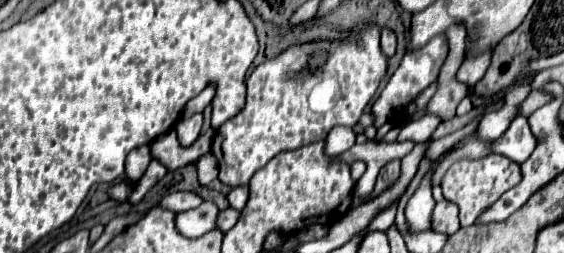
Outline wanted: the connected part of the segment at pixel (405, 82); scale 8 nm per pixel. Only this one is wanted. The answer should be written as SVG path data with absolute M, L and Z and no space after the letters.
M436 36L436 38L432 38L424 48L420 48L420 50L416 50L416 52L410 52L410 54L406 54L406 56L402 58L398 70L392 74L390 82L388 82L386 88L380 92L378 100L372 104L374 127L368 127L364 131L368 140L375 138L376 128L380 128L380 126L388 122L397 113L399 114L410 100L414 100L428 84L432 84L432 82L438 78L438 72L440 72L440 66L442 66L442 62L444 62L446 54L448 54L448 40L446 40L446 36Z

